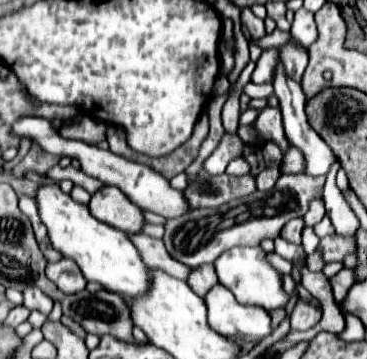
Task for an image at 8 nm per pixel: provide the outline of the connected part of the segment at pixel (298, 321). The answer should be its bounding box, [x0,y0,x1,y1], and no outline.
[290,298,320,330]

